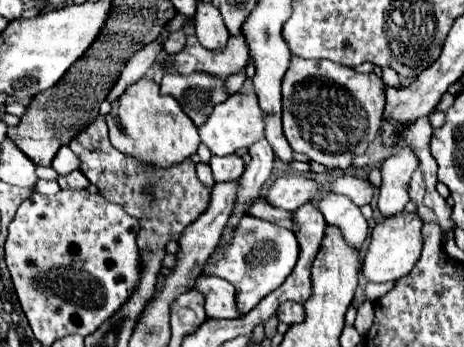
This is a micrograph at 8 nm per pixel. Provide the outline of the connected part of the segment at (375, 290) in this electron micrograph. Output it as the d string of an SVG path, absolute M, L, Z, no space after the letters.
M369 282L366 285L366 294L367 299L371 302L379 300L384 294L390 291L394 287L395 282L386 282L386 283L373 283Z

